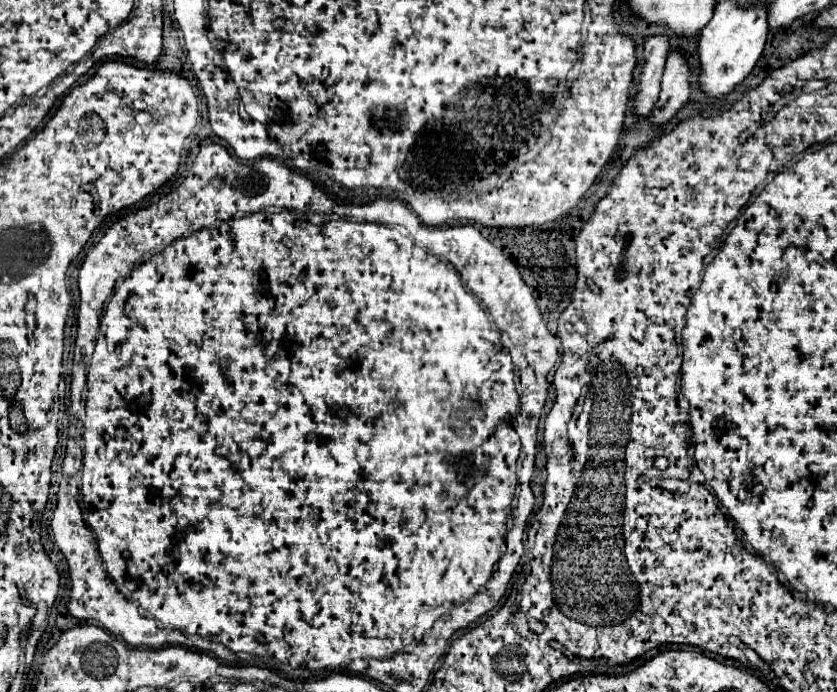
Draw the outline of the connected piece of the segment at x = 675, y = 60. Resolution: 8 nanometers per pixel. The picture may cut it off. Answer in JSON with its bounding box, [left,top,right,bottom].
[649,51,691,127]

